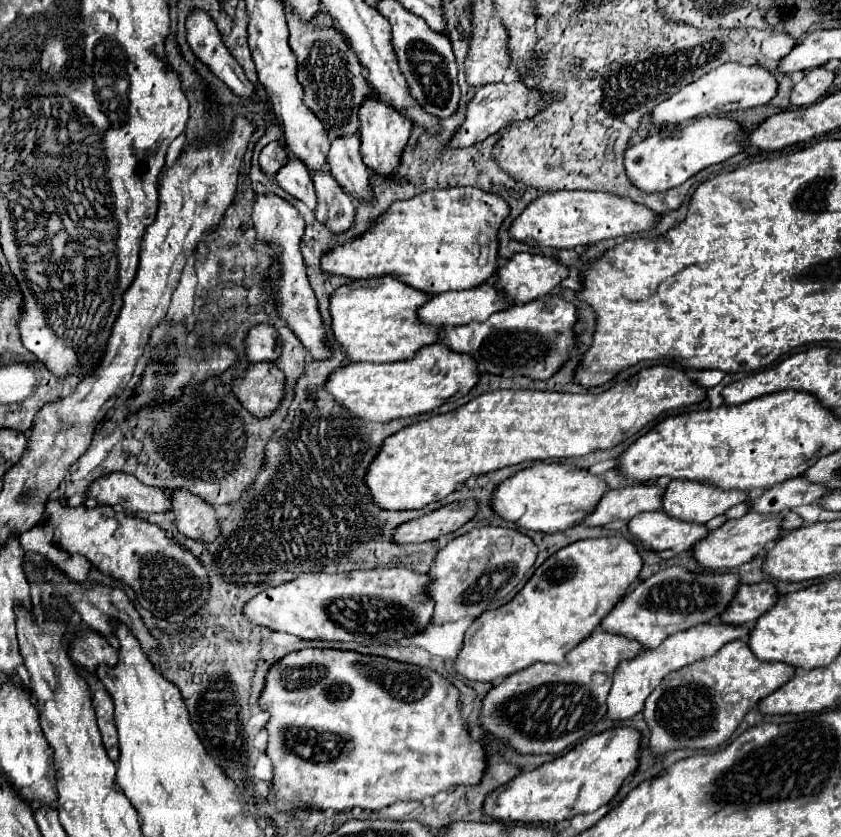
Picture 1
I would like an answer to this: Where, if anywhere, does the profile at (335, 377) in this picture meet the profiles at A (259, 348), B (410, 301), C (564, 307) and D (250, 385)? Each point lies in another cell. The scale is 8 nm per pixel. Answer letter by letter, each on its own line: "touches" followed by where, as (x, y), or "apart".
A: apart
B: touches (396, 360)
C: touches (461, 353)
D: apart

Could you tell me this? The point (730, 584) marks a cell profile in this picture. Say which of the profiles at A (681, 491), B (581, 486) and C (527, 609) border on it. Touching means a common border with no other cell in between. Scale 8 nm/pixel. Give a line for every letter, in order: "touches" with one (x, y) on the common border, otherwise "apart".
A: apart
B: apart
C: touches (614, 605)

